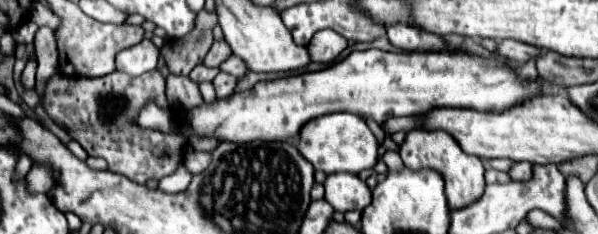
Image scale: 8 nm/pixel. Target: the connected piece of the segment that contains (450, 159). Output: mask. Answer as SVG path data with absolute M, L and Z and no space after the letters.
M412 129L400 147L400 157L408 169L414 169L414 171L434 169L444 177L444 183L446 183L444 191L448 197L448 207L452 211L472 205L484 193L484 165L482 165L482 161L478 157L466 155L446 131Z

